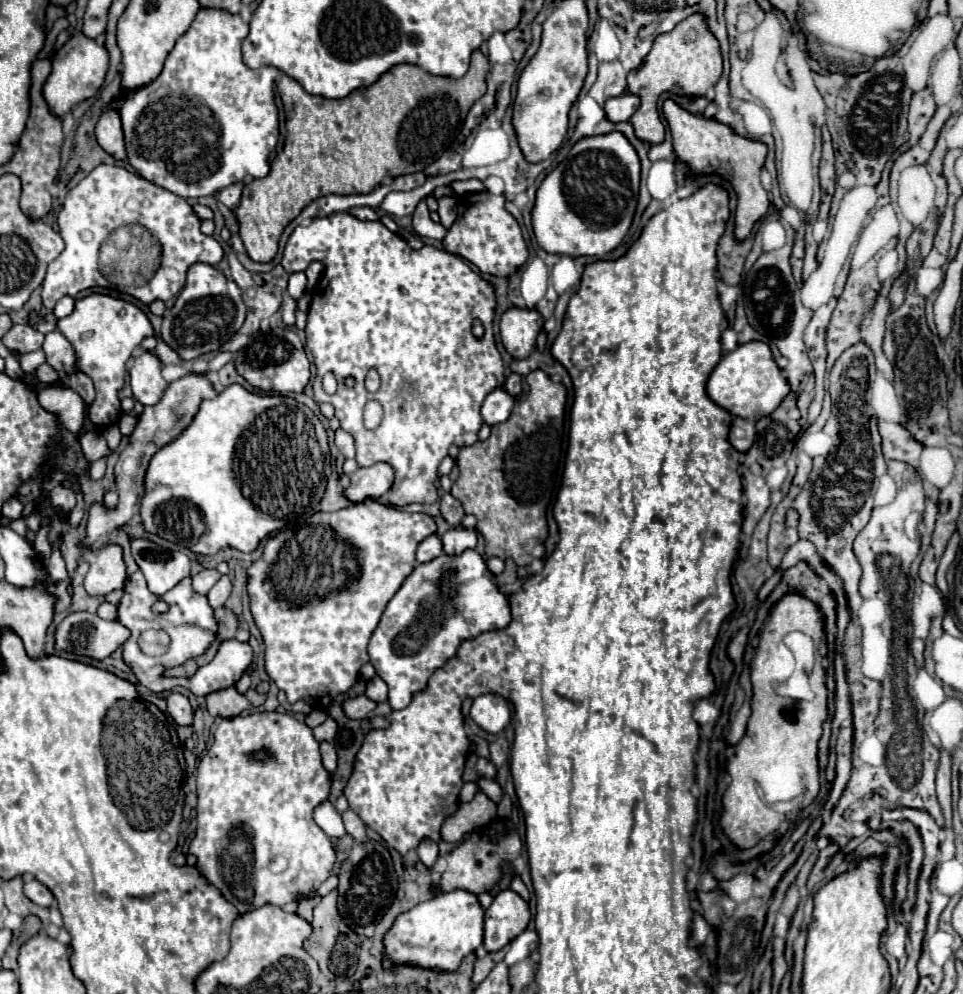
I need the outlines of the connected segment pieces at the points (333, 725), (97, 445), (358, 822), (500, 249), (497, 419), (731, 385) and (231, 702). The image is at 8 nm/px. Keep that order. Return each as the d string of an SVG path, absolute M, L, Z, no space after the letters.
M329 718L329 720L325 720L325 724L313 728L313 734L315 734L315 738L317 738L319 742L321 742L321 740L333 742L335 736L337 736L337 722L335 722L333 718Z
M93 430L83 432L81 438L79 438L79 444L81 444L81 450L83 450L83 454L85 454L87 464L93 464L93 462L98 459L109 456L113 453L108 447L103 434L93 432Z
M353 810L343 812L343 822L345 822L345 830L347 830L347 834L351 834L357 842L365 842L365 840L367 840L365 824L363 824L363 820L361 820Z
M483 190L477 194L459 196L457 204L457 220L449 228L449 234L443 238L443 248L453 254L461 254L481 272L495 276L513 274L527 260L527 246L517 220L505 210L505 198Z
M495 388L487 394L487 398L481 406L481 416L489 426L501 424L509 418L513 404L515 404L515 398L505 388Z
M747 342L721 358L717 368L709 376L707 392L715 404L725 408L733 416L757 422L761 416L771 414L789 394L789 382L781 376L781 370L773 360L771 348L765 342Z
M225 688L211 692L207 696L207 710L211 716L229 718L238 716L244 710L252 708L250 702L243 694L239 694L235 688Z

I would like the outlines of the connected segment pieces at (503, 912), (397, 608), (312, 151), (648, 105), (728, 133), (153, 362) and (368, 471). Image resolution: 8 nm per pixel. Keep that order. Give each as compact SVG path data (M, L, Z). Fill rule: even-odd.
M513 890L501 892L485 910L485 938L487 952L497 952L513 938L517 938L529 924L529 904Z
M465 550L455 556L443 552L441 556L429 562L417 564L413 572L405 578L401 588L395 592L395 596L389 600L379 620L379 626L369 640L369 658L379 678L383 678L385 684L389 686L391 710L397 712L409 706L413 696L427 688L427 682L433 676L433 672L457 654L461 642L473 640L487 630L507 628L511 618L513 616L511 616L509 600L499 590L495 576L487 566L487 560L477 550Z
M473 50L469 72L461 80L447 76L431 76L431 74L427 74L429 78L423 80L421 78L423 72L419 70L419 66L397 64L391 70L387 70L375 84L359 88L357 92L351 92L349 96L339 100L313 96L305 92L297 80L283 74L281 80L277 82L277 92L281 96L283 110L287 116L285 148L273 158L267 176L255 178L243 188L240 205L235 210L239 236L243 228L243 244L247 254L255 262L269 262L277 254L279 238L285 226L295 216L299 216L299 212L315 198L325 194L371 192L375 186L381 184L385 176L401 176L403 162L417 164L417 158L439 158L445 152L445 140L447 146L453 144L453 140L461 132L461 126L465 122L471 104L485 94L485 76L489 68L491 62L481 50Z
M703 12L691 14L687 20L677 24L675 30L659 34L655 38L651 52L645 56L643 64L637 70L629 72L627 76L627 90L631 94L641 96L641 106L637 108L635 116L631 116L631 124L635 128L637 138L649 144L663 142L665 126L657 110L657 98L661 92L671 92L673 96L679 96L679 94L703 96L717 84L721 72L723 72L723 66L721 66L719 40L709 30L707 16ZM675 88L679 88L681 92L675 92Z
M673 98L665 100L663 114L669 122L669 130L673 136L673 150L679 160L687 162L699 174L713 170L713 172L721 172L723 176L729 176L739 196L737 210L735 210L735 236L739 240L745 240L751 234L753 224L759 218L763 218L771 206L769 194L759 182L759 174L767 158L767 146L759 140L735 134L727 124L721 124L715 118L705 118L703 114L693 114L685 110Z
M141 352L141 356L133 358L131 366L129 366L129 382L131 382L131 390L133 396L141 402L141 404L157 404L157 400L161 400L167 382L161 376L161 360L155 352Z
M377 462L367 468L359 468L351 474L351 486L345 490L345 496L351 502L365 502L369 498L381 498L385 496L395 480L395 470L385 464Z

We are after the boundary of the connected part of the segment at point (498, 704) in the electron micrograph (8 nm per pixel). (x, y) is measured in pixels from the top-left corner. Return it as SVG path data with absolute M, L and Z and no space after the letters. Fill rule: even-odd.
M483 694L477 696L471 704L471 718L491 734L499 734L509 724L509 706L499 694Z

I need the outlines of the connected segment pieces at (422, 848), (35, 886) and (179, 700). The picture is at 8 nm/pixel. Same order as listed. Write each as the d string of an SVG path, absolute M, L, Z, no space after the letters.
M423 840L423 842L417 846L417 856L419 856L419 860L421 860L427 868L431 868L431 866L435 864L437 856L439 856L437 842L433 842L433 840Z
M29 878L25 884L23 884L23 892L25 892L25 896L31 900L31 902L35 902L35 904L39 904L39 906L51 906L51 902L53 902L53 894L49 892L49 888L47 886L43 886L39 880L35 880L35 878Z
M173 692L167 696L167 710L173 716L173 720L181 726L191 726L193 724L193 708L187 700L187 696Z

